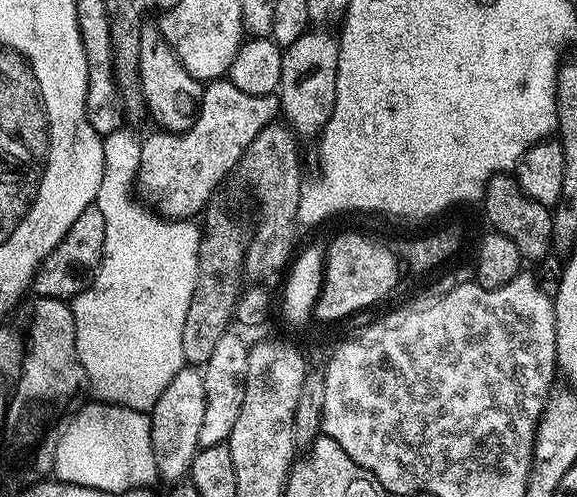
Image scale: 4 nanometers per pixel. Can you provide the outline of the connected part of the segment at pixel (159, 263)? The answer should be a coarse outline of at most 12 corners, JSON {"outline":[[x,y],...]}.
{"outline":[[105,136],[104,253],[72,300],[101,402],[146,413],[186,363],[199,224],[134,200]]}

